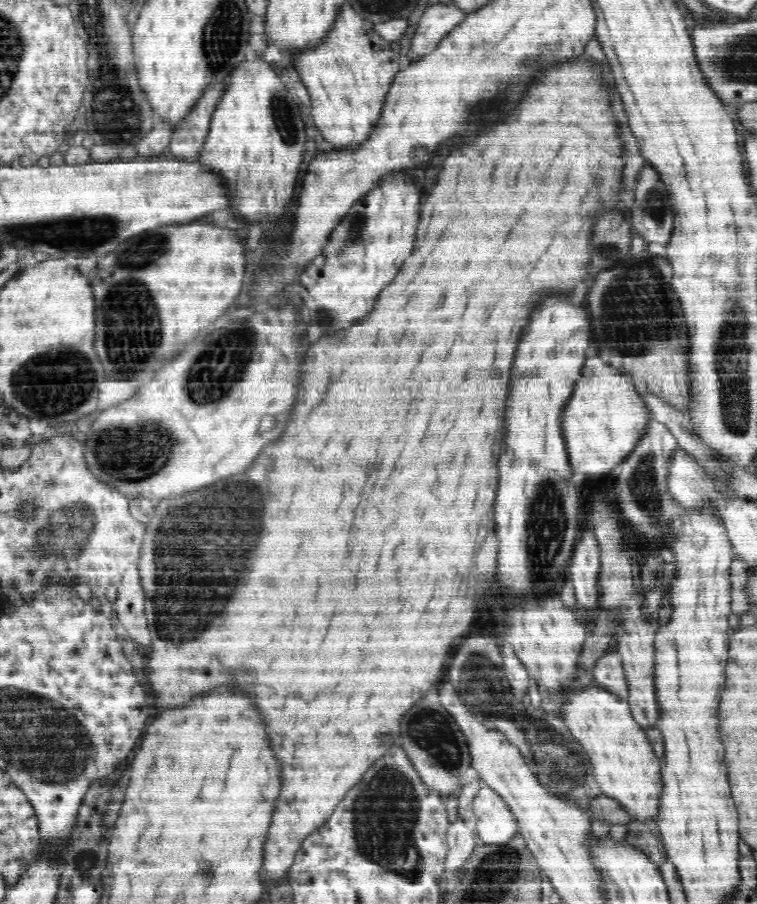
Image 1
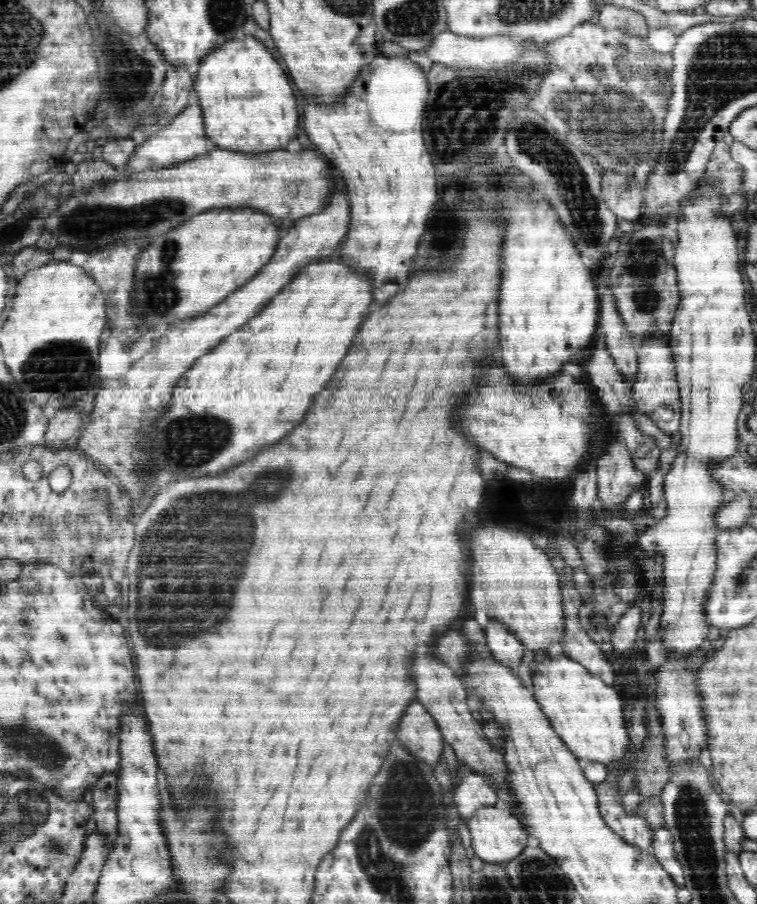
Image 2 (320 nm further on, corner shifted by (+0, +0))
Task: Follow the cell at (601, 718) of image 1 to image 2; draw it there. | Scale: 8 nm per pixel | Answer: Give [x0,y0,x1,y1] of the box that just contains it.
[531,656,629,764]

